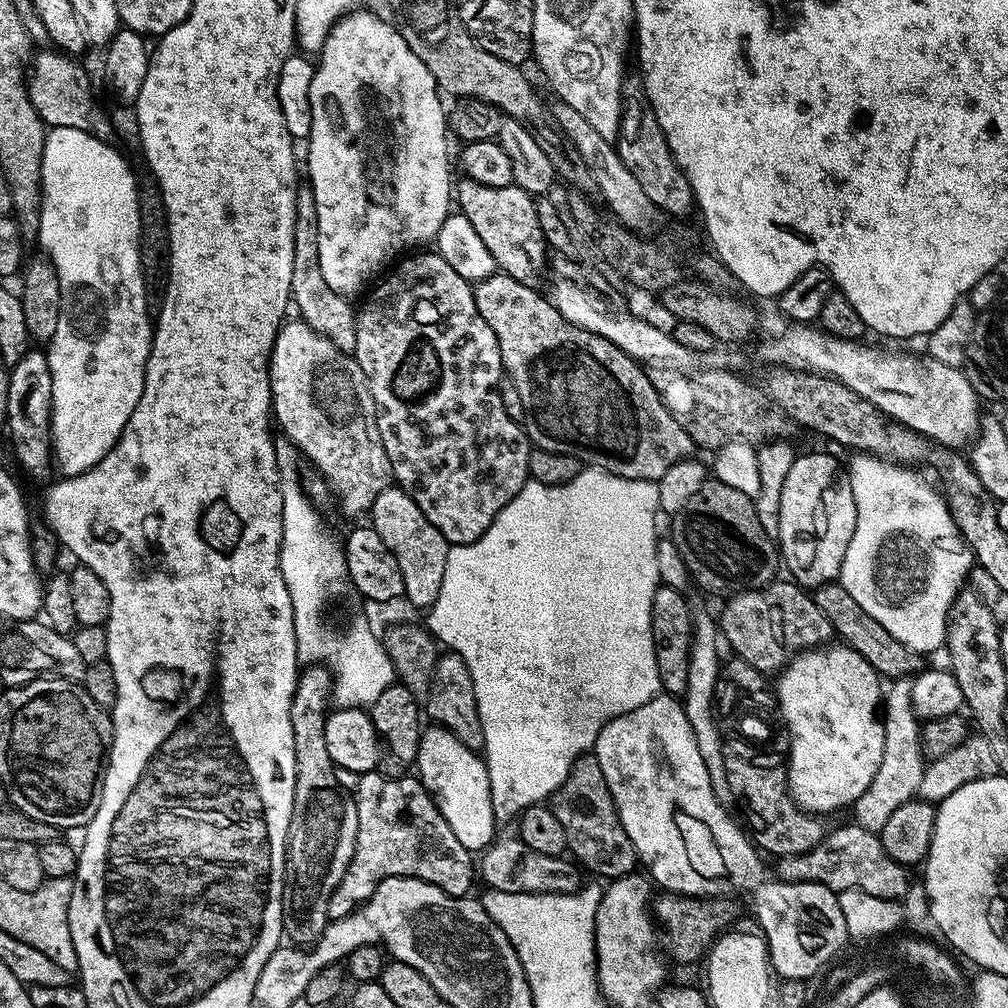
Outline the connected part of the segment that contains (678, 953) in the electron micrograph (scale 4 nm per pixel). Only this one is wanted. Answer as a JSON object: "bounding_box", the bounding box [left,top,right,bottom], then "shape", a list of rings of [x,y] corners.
{"bounding_box":[654,892,736,964],"shape":[[[675,892],[657,895],[654,900],[654,919],[662,933],[666,952],[668,947],[667,955],[672,955],[680,964],[692,964],[700,959],[703,961],[721,933],[728,928],[727,924],[735,918],[736,908],[732,904],[735,903],[724,898],[682,896]]]}

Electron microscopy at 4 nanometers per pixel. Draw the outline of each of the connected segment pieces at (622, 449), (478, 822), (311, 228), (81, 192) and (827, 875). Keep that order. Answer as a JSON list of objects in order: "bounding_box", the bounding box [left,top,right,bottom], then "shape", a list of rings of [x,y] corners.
[{"bounding_box":[472,270,694,482],"shape":[[[499,270],[493,276],[475,281],[472,290],[478,314],[486,318],[486,326],[498,338],[507,379],[514,382],[518,398],[522,398],[522,427],[529,441],[542,450],[577,456],[593,469],[631,480],[658,482],[670,466],[689,459],[694,452],[690,434],[666,410],[647,371],[606,338],[566,322],[551,299],[536,291],[540,290]]]},{"bounding_box":[414,726,498,853],"shape":[[[439,726],[431,727],[425,727],[420,733],[420,745],[414,761],[414,768],[420,771],[418,779],[432,795],[442,818],[446,818],[446,826],[454,830],[454,838],[458,838],[458,842],[462,842],[468,852],[483,853],[498,831],[484,757],[477,749],[458,742],[450,730]]]},{"bounding_box":[291,182,356,354],"shape":[[[304,182],[296,189],[296,221],[294,222],[294,278],[292,279],[292,299],[291,303],[298,311],[299,319],[310,325],[318,334],[322,334],[338,346],[338,350],[349,354],[356,350],[356,312],[351,308],[349,297],[334,294],[330,286],[326,283],[326,278],[322,275],[322,262],[318,258],[318,210],[314,202],[311,183]]]},{"bounding_box":[38,128,154,476],"shape":[[[54,128],[44,137],[38,244],[54,266],[62,290],[58,330],[46,353],[53,378],[51,446],[55,467],[60,467],[64,476],[90,470],[118,442],[142,398],[146,362],[152,349],[154,320],[148,317],[148,291],[144,289],[140,265],[138,179],[123,154],[112,146],[80,128]]]},{"bounding_box":[775,822,909,901],"shape":[[[848,822],[845,828],[836,828],[825,835],[814,850],[806,854],[782,856],[775,861],[775,875],[786,882],[810,882],[821,884],[834,893],[864,891],[878,898],[899,901],[908,892],[909,869],[894,862],[886,850],[882,850],[879,835],[855,822]]]}]

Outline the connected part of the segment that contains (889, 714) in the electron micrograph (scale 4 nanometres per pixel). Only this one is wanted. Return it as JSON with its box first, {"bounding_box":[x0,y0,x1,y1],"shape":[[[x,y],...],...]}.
{"bounding_box":[865,679,926,799],"shape":[[[895,679],[885,691],[882,702],[883,722],[883,754],[882,763],[878,768],[865,794],[886,794],[886,798],[915,799],[919,793],[922,776],[926,767],[926,759],[922,753],[921,723],[913,710],[913,699],[910,698],[912,689],[911,679]]]}

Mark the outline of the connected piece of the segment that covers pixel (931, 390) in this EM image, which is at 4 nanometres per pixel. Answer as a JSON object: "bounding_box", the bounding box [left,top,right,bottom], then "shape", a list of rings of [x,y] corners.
{"bounding_box":[760,326,981,450],"shape":[[[788,326],[781,336],[773,338],[769,344],[760,350],[760,356],[770,366],[798,368],[809,372],[818,372],[822,376],[832,376],[838,382],[850,386],[854,394],[866,398],[898,424],[927,437],[941,447],[953,450],[961,449],[961,444],[967,445],[978,433],[981,413],[978,414],[980,399],[968,380],[967,373],[959,368],[945,366],[926,354],[921,356],[903,356],[900,352],[883,352],[880,348],[867,348],[866,343],[855,340],[838,340],[814,326]]]}

